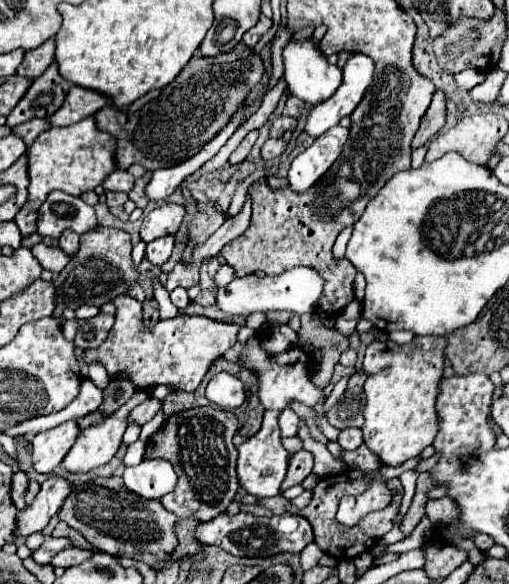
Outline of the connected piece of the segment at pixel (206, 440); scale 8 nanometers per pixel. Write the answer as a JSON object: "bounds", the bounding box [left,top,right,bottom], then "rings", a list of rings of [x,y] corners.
{"bounds":[145,407,237,521],"rings":[[[207,407],[189,409],[169,417],[163,427],[149,439],[145,457],[169,459],[179,475],[179,483],[173,493],[161,499],[163,507],[177,517],[197,517],[211,521],[227,509],[237,491],[237,449],[233,435],[237,433],[237,417],[231,411],[213,411]]]}

